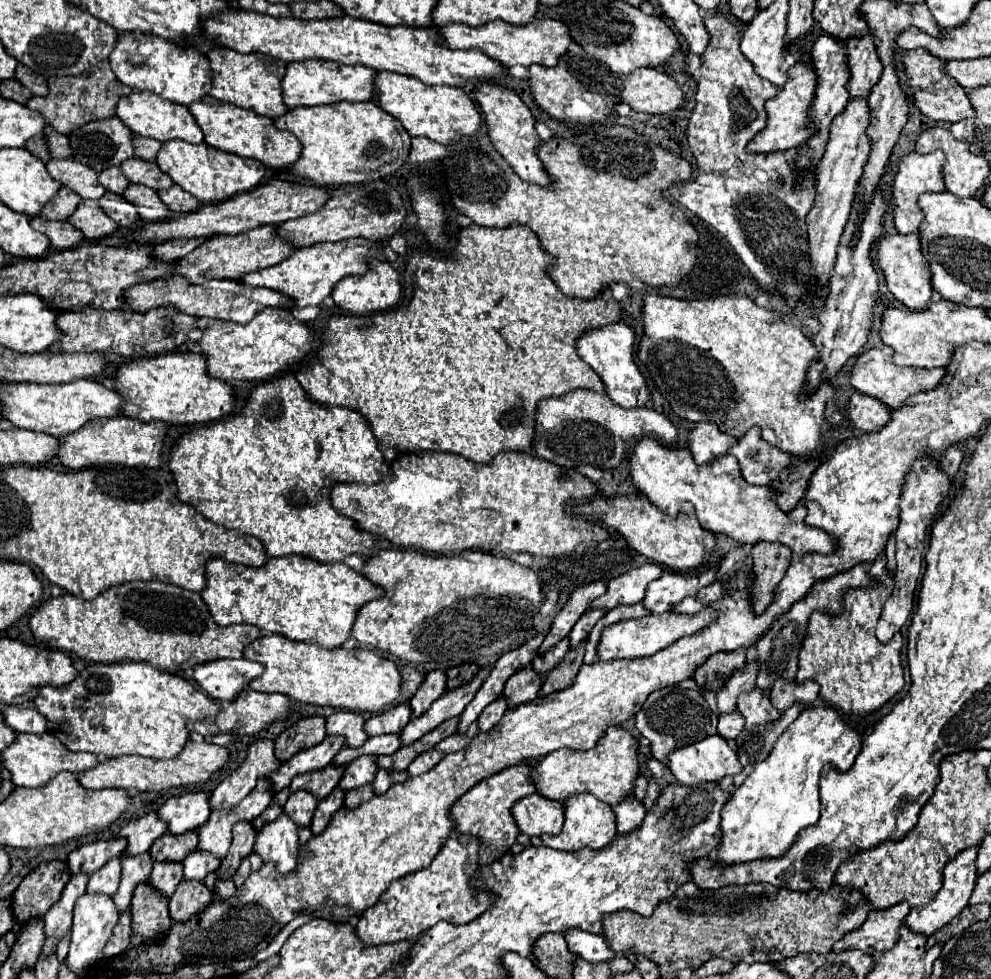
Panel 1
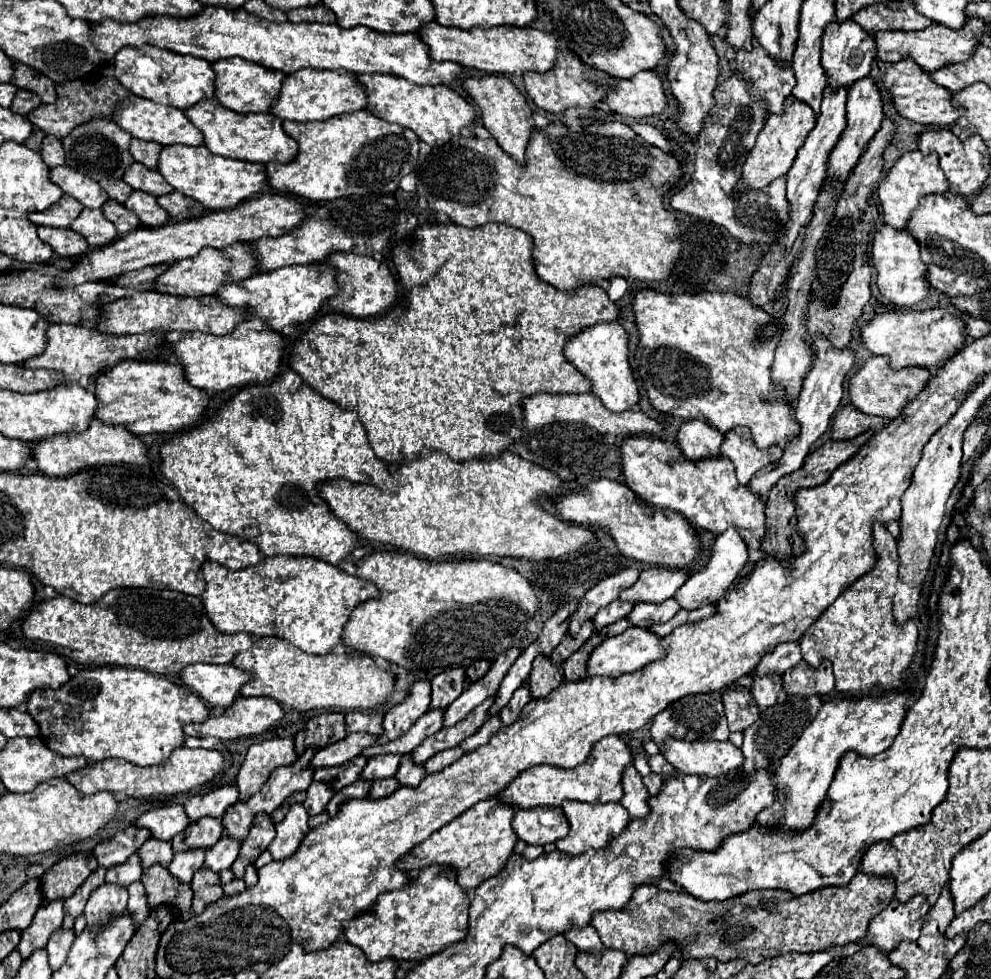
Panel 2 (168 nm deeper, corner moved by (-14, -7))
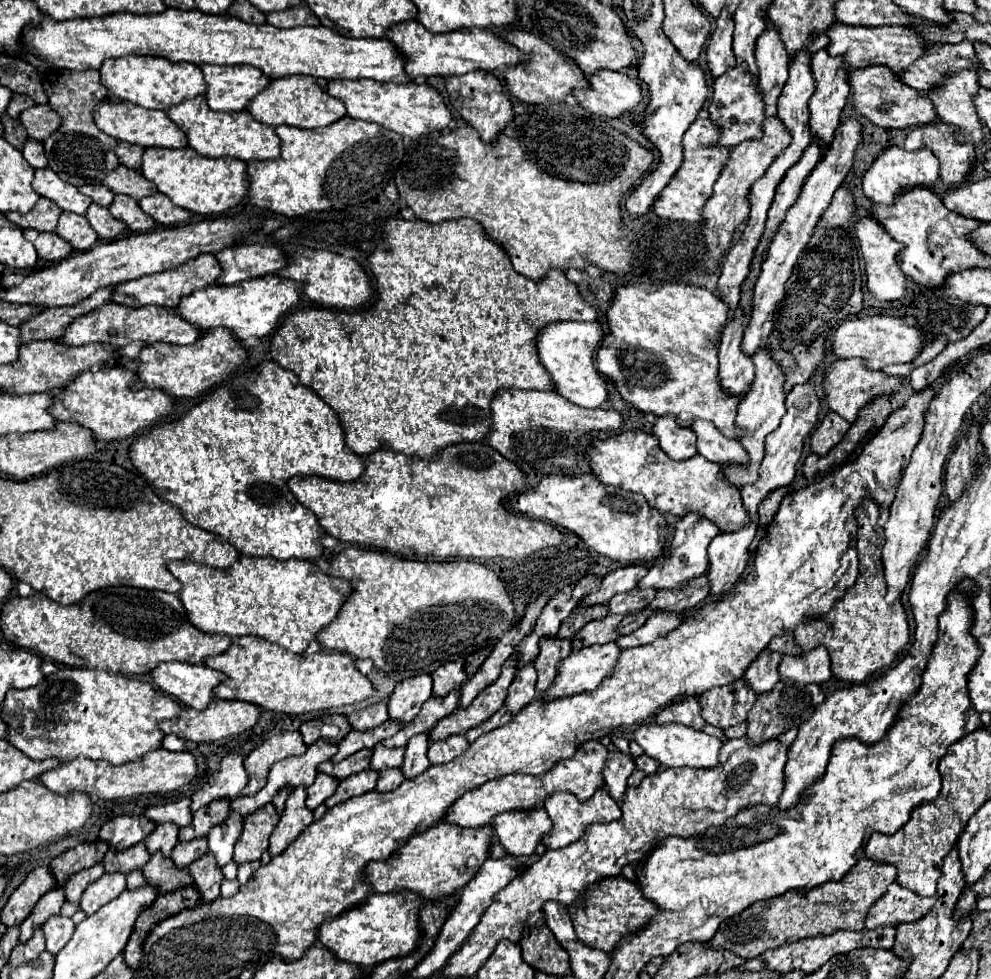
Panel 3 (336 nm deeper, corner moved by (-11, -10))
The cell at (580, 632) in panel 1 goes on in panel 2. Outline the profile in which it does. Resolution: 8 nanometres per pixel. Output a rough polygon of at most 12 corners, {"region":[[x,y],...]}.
{"region":[[613,601],[595,615],[595,629],[625,619],[631,603]]}

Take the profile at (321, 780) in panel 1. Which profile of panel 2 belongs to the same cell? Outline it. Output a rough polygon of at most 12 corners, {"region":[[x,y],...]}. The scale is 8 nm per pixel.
{"region":[[367,757],[315,769],[313,779],[343,789],[359,779]]}

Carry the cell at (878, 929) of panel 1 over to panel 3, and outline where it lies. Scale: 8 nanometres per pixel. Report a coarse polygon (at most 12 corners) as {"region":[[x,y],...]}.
{"region":[[892,882],[872,904],[866,928],[920,920],[932,910],[924,898]]}

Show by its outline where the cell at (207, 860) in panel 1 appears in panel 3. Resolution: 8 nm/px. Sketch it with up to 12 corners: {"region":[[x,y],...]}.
{"region":[[230,812],[224,824],[208,832],[218,866],[232,860],[242,834],[242,816]]}

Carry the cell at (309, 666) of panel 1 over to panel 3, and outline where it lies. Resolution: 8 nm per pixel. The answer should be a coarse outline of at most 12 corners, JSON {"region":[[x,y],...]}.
{"region":[[232,638],[216,698],[304,714],[374,692],[344,652]]}

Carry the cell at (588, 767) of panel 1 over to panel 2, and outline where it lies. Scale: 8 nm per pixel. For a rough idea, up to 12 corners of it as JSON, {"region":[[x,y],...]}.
{"region":[[607,735],[573,769],[539,765],[499,797],[517,807],[623,799],[629,745]]}

